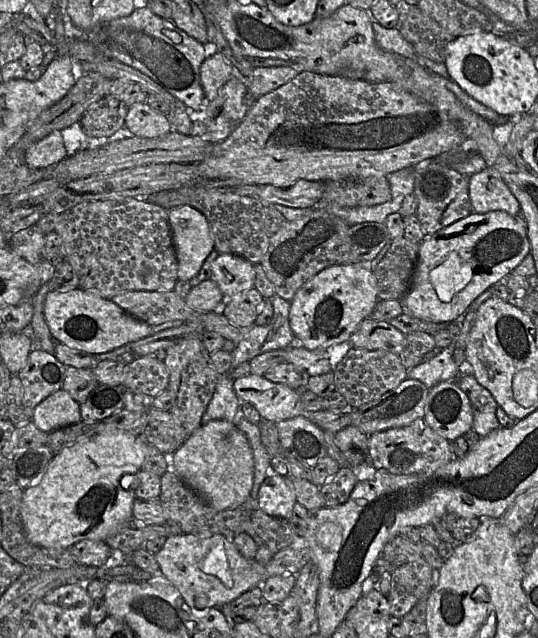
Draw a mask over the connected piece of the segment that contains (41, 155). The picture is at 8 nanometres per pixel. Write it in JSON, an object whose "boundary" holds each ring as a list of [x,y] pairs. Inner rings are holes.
{"boundary":[[[55,130],[34,143],[25,153],[25,163],[31,168],[51,167],[63,160],[67,151],[61,132]]]}

